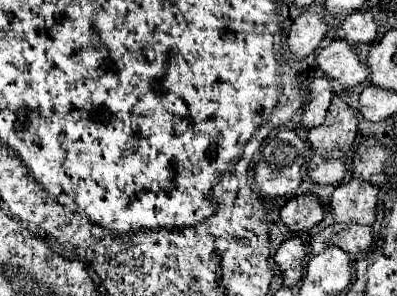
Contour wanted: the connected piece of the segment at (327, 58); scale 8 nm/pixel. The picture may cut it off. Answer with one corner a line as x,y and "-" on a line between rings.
333,40
327,48
319,50
315,62
317,62
317,68
329,80
337,80
345,88
357,86
357,84
365,82
369,76
367,66
357,56
357,50
343,44
341,40
339,42

